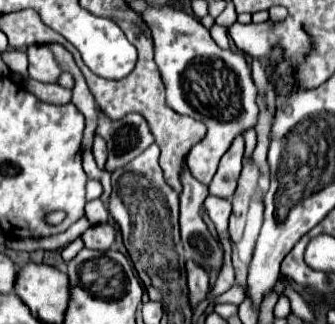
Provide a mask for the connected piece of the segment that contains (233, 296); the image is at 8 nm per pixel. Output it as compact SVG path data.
M237 283L227 293L215 297L215 303L235 303L235 305L241 305L241 301L243 301L243 289Z

